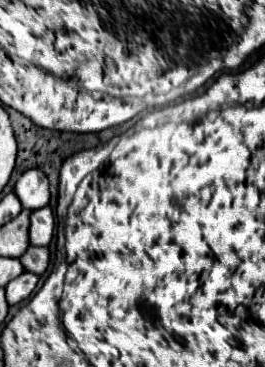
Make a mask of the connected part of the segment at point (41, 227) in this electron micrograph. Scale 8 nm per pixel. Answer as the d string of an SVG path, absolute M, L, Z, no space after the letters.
M43 207L31 213L29 217L29 245L47 247L53 239L53 211L51 207Z

